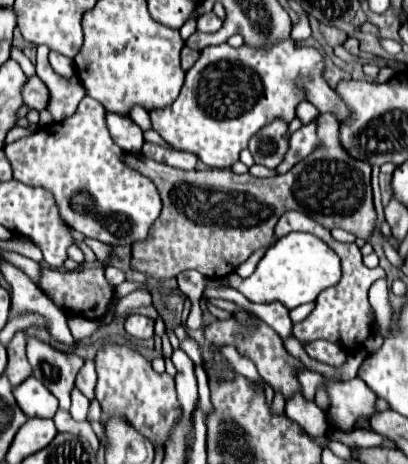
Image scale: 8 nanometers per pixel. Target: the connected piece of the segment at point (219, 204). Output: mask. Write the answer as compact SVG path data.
M320 114L320 146L310 156L300 160L292 170L272 178L254 178L250 174L234 174L232 170L180 170L168 164L160 164L156 160L148 160L142 154L124 154L124 164L138 170L142 176L150 178L156 184L162 198L162 212L158 220L152 224L148 238L132 244L132 268L146 272L158 280L178 276L182 270L190 268L198 270L206 278L224 278L232 274L242 262L246 262L256 250L270 248L276 242L274 226L278 218L290 210L304 212L326 230L342 228L362 240L368 240L376 222L370 188L370 166L360 164L360 160L352 160L348 154L344 154L344 148L340 148L338 140L338 126L340 122L336 114Z

